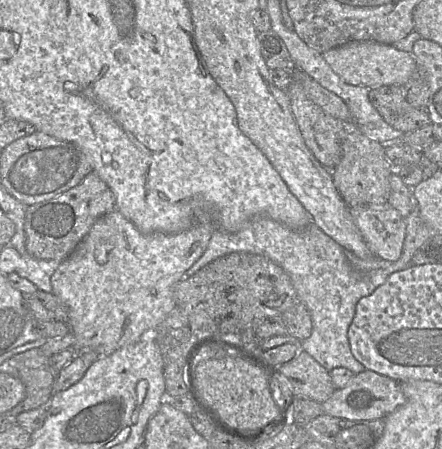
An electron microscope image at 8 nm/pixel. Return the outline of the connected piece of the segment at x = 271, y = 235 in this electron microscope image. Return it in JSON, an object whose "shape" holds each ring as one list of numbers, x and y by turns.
{"shape":[[257,216,235,233,214,230,205,252,182,275,181,280,186,280,212,261,234,252,264,256,289,275,297,294,297,302,306,306,312,318,312,332,302,341,303,351,328,372,337,367,344,367,356,375,366,369,351,353,348,328,358,301,385,283,392,275,389,274,391,266,367,271,356,270,350,265,346,250,315,224,292,229,266,216]]}

